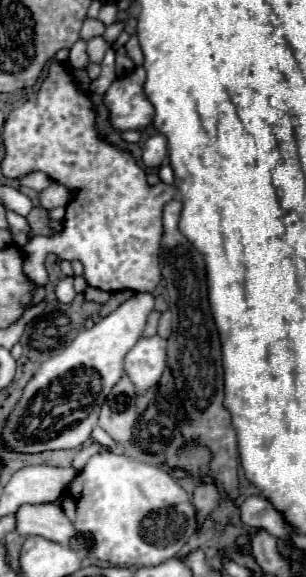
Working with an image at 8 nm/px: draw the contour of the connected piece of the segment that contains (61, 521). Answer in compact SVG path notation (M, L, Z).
M38 504L38 506L20 506L16 512L18 528L16 532L22 536L44 536L48 540L70 544L74 538L82 538L86 546L94 544L94 538L88 532L78 532L74 524L66 518L64 510L54 504Z

